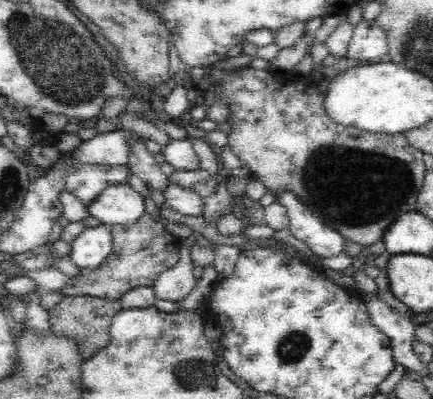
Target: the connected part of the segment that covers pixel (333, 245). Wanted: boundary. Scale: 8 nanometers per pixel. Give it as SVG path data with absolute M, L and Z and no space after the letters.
M283 191L275 199L287 210L289 227L293 237L303 241L313 253L321 257L335 257L343 251L347 239L325 225L309 208L305 207L294 193Z

